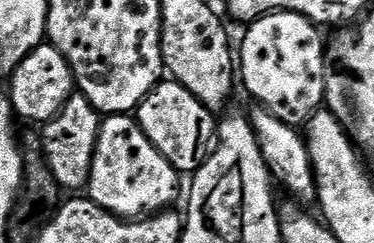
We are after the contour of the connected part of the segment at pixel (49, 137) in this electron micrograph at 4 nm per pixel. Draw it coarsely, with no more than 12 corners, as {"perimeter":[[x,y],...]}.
{"perimeter":[[81,94],[41,125],[59,189],[85,189],[103,117]]}

